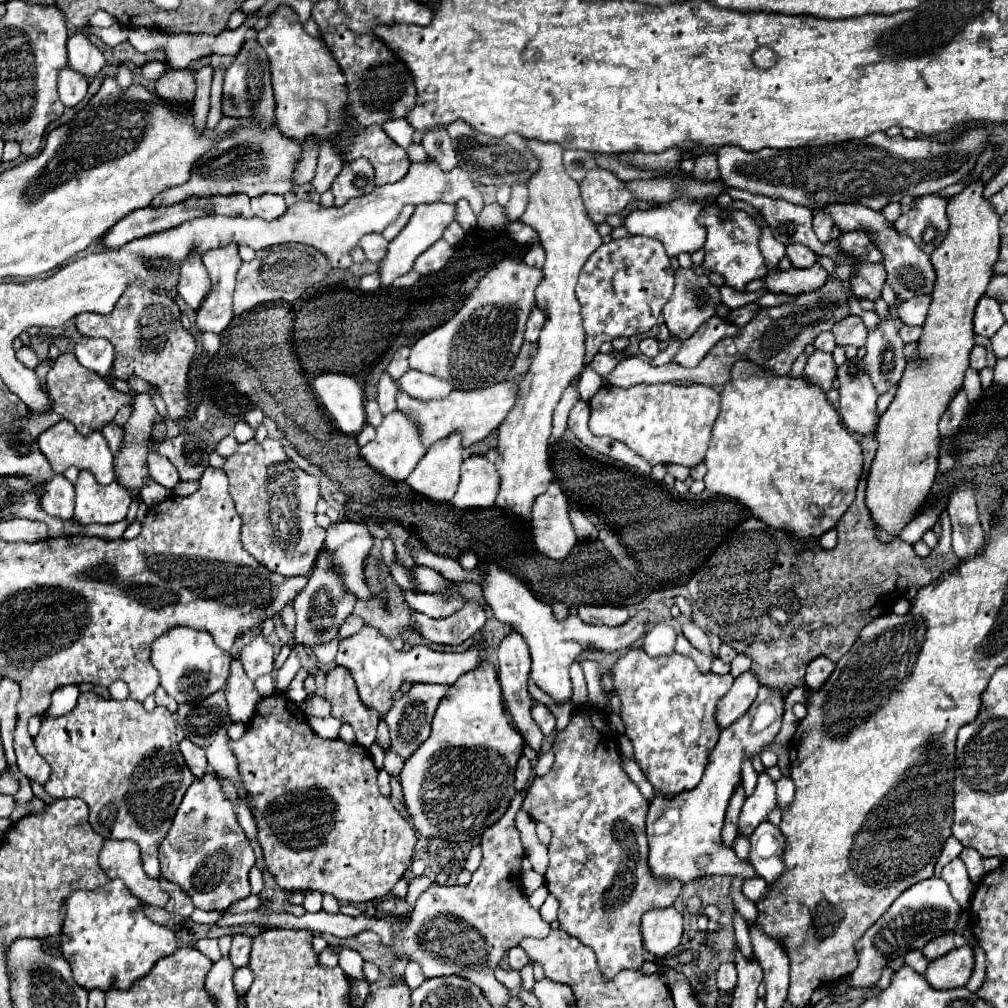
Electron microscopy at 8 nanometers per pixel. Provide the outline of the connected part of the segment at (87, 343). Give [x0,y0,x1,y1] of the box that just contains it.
[74,336,136,398]

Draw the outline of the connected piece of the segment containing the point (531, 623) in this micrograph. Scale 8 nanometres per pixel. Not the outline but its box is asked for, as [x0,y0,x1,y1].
[482,564,650,706]

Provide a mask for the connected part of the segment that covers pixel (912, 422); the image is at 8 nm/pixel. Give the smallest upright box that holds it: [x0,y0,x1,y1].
[866,182,1000,542]

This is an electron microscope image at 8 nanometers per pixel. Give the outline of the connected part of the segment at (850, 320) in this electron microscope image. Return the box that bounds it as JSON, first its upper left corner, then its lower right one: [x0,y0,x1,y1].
[832,314,868,348]

